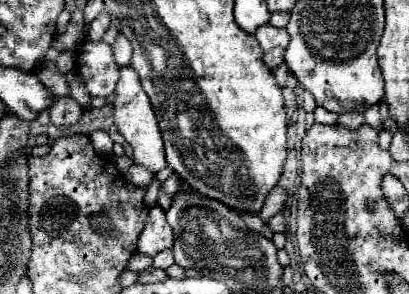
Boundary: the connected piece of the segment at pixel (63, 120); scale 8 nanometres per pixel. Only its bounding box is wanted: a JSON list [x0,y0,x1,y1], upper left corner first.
[48,96,82,126]

